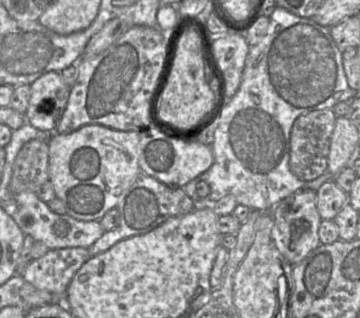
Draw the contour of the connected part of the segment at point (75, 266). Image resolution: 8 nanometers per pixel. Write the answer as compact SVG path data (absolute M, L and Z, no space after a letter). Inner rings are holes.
M83 247L49 249L42 257L32 260L20 275L39 290L48 291L53 295L64 295L75 273L89 258L89 250Z

